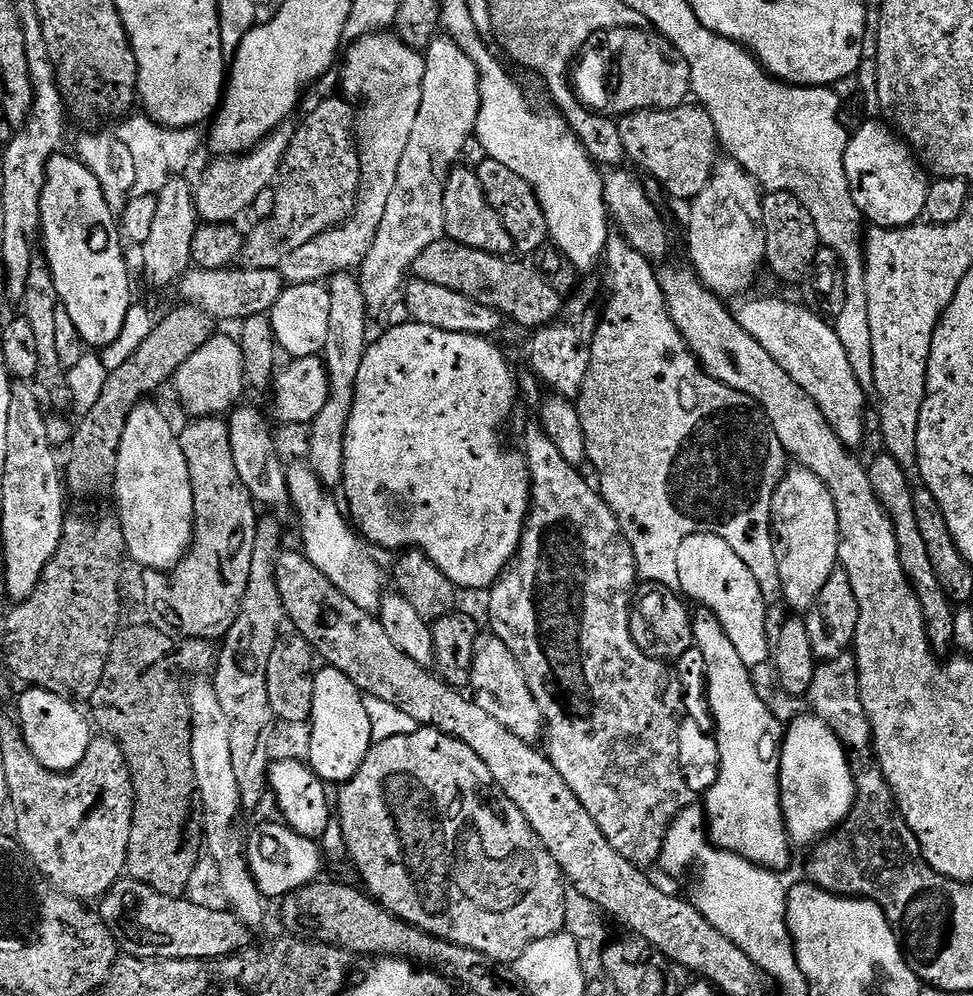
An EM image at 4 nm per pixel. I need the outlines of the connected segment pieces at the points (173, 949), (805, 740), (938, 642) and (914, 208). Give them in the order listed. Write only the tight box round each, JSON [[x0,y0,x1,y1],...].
[[98,878,249,961],[780,714,856,845],[867,454,956,658],[844,119,930,228]]

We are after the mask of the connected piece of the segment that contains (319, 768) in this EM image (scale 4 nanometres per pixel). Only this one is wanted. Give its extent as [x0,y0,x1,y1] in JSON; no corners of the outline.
[306,666,374,786]

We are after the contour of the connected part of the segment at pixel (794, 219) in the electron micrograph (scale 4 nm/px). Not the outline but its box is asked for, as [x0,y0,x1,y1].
[762,192,821,285]

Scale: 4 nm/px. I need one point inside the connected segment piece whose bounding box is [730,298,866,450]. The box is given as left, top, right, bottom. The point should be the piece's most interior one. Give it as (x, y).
(806, 345)

